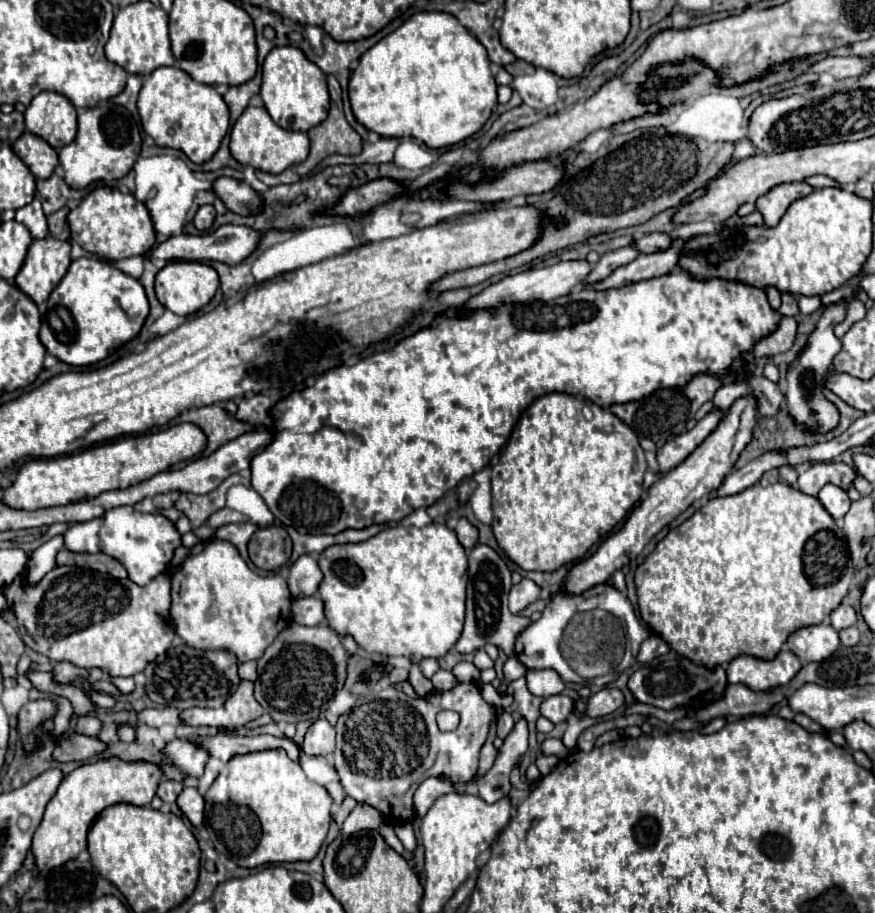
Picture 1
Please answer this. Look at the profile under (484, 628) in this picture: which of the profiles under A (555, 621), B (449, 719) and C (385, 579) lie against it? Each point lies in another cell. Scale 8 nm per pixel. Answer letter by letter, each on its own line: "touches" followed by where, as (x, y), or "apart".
A: touches (518, 635)
B: apart
C: touches (465, 599)

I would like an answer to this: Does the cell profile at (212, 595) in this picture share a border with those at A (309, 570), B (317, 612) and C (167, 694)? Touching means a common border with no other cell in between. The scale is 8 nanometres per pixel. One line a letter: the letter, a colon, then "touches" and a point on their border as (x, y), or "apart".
A: touches (288, 587)
B: touches (290, 610)
C: touches (211, 649)

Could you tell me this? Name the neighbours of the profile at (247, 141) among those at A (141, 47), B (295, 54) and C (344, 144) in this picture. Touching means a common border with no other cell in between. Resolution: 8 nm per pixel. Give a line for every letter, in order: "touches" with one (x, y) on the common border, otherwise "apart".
A: apart
B: touches (280, 125)
C: touches (308, 151)

